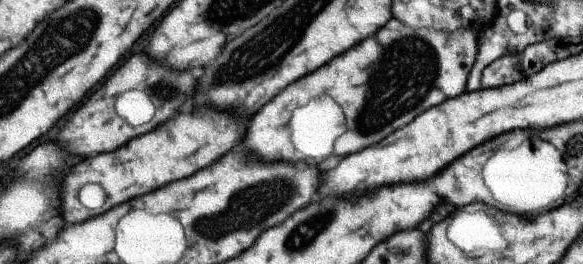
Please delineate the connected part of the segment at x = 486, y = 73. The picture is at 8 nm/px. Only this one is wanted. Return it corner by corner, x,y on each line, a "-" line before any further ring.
506,54
493,60
481,72
480,89
492,89
501,87
523,78
518,54

